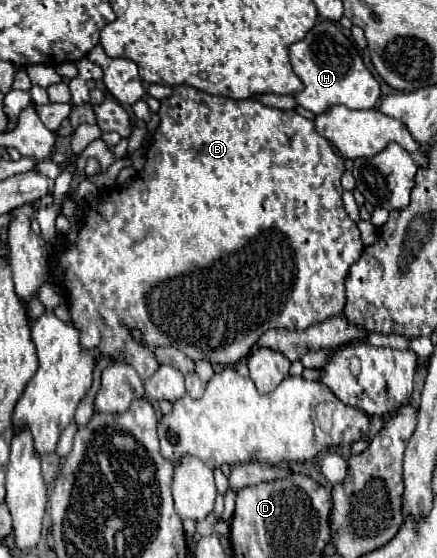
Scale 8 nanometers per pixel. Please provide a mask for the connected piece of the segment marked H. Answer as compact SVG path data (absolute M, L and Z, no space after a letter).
M318 22L304 40L290 46L290 60L296 76L304 82L304 90L294 98L300 106L314 114L324 114L332 106L348 106L352 110L370 110L376 108L380 100L380 82L364 66L354 44L342 34L342 30L330 22Z

